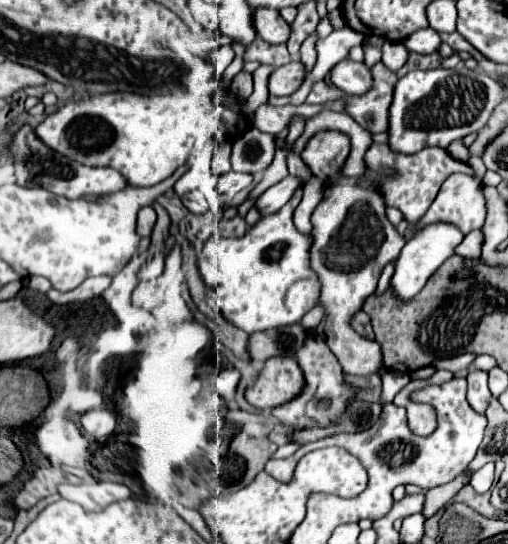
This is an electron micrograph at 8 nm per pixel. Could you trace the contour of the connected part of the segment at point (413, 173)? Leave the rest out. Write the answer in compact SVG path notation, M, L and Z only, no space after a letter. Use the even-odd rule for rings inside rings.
M371 144L365 154L365 166L369 168L371 176L381 172L383 168L393 168L399 172L399 176L381 180L381 186L383 186L387 206L399 208L405 220L409 222L417 222L429 210L429 206L433 204L433 198L439 192L439 186L445 182L445 178L449 178L449 174L455 174L455 172L471 174L471 168L467 164L453 160L443 148L425 148L415 154L403 154L403 152L393 152L385 144Z

